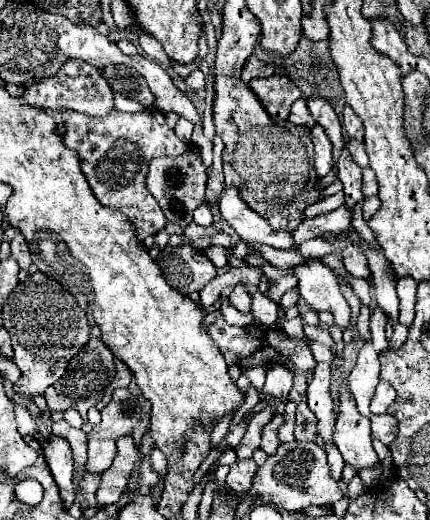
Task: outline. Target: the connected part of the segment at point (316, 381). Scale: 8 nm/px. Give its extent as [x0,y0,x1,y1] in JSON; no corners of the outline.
[307,363,337,443]

